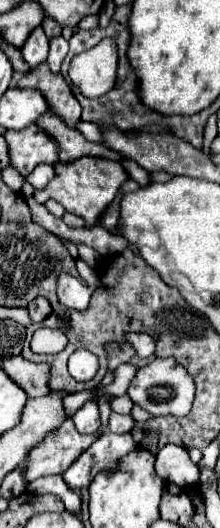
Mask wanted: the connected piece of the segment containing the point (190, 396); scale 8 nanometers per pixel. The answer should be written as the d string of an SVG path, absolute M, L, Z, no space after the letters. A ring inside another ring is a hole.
M172 357L154 359L146 367L138 369L134 381L128 387L128 395L134 403L138 403L142 409L146 409L154 417L166 417L166 415L186 417L194 401L194 381L186 373L186 369L178 365Z

